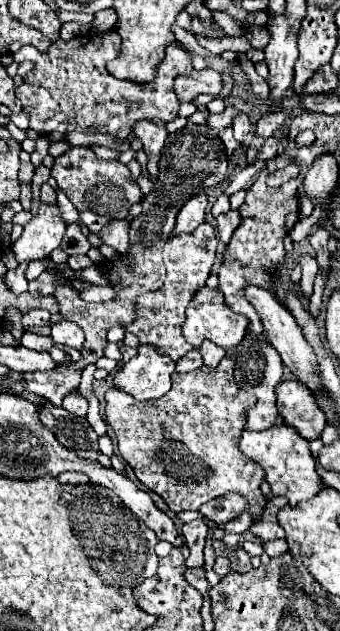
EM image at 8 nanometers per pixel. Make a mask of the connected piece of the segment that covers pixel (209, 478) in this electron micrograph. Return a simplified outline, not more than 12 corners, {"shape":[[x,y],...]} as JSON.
{"shape":[[232,359],[172,373],[160,399],[116,387],[104,417],[140,483],[176,513],[264,469],[238,449],[254,401]]}

